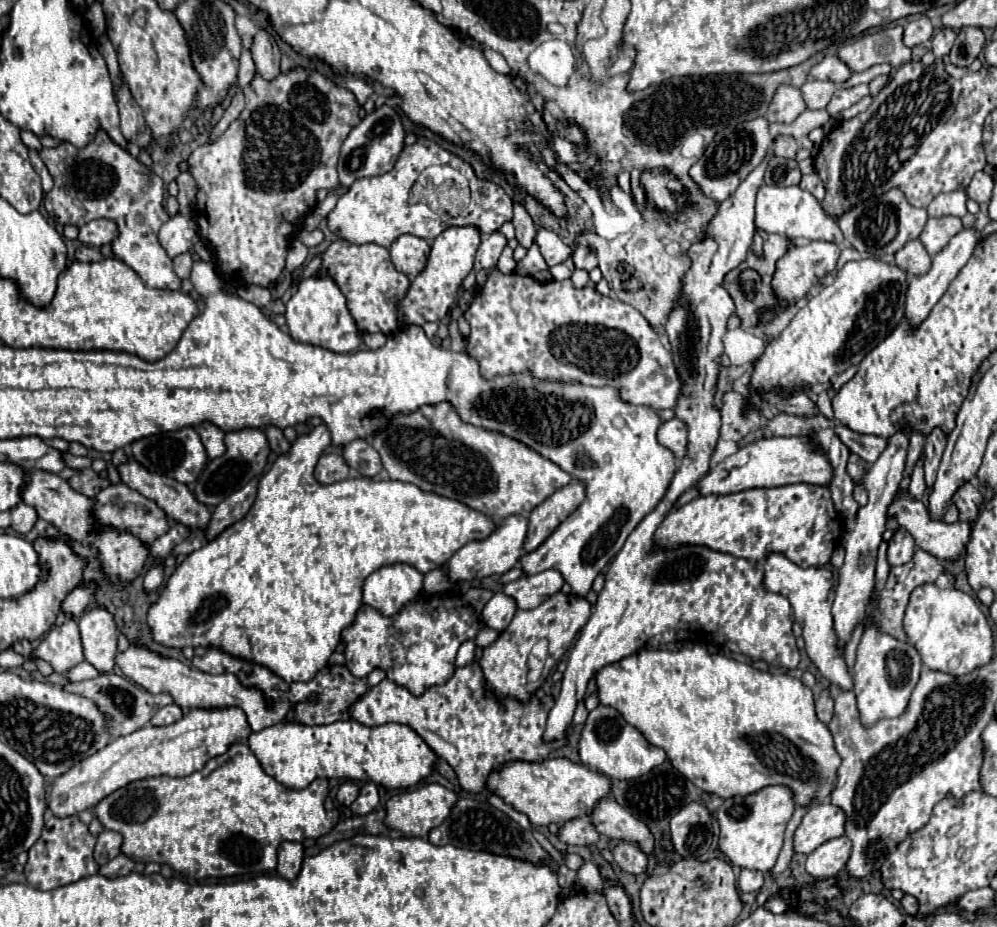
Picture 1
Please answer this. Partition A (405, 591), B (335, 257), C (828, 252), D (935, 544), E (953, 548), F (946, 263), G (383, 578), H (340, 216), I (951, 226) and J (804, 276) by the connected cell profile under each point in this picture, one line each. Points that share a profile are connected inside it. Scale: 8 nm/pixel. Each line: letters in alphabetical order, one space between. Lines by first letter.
A G
B
C J
D E
F
H
I

